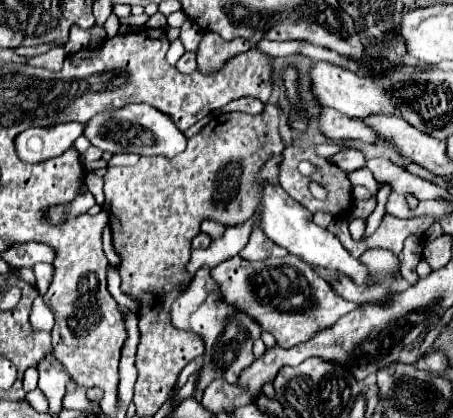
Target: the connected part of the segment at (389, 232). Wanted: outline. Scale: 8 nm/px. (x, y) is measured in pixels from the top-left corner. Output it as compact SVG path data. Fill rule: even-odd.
M384 215L380 227L376 229L374 235L370 235L368 239L362 241L354 241L350 237L350 233L346 233L346 223L344 217L338 217L338 227L336 227L336 219L328 225L328 229L338 235L340 243L344 243L344 247L348 247L348 251L352 251L356 257L360 257L366 249L386 249L392 251L394 255L398 255L404 247L404 239L412 237L412 235L424 235L426 229L434 223L434 217L416 217L416 219L398 219L392 215Z

